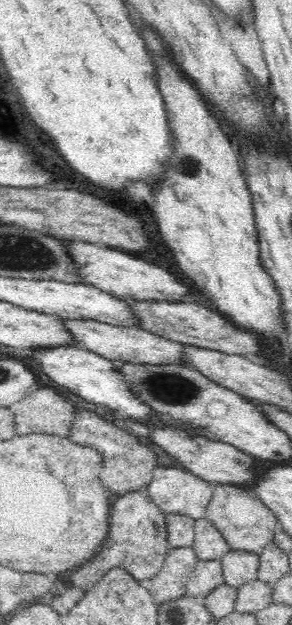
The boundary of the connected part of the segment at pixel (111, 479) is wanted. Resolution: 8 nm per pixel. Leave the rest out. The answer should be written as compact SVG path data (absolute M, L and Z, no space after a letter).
M81 410L75 414L70 430L69 440L71 442L89 444L101 452L103 468L105 468L105 474L101 474L101 482L109 490L117 494L125 494L125 492L137 490L139 486L147 486L151 482L152 472L157 468L157 455L147 446L143 446L141 442L137 442L137 438L127 434L125 430L117 428L115 424L89 410Z

